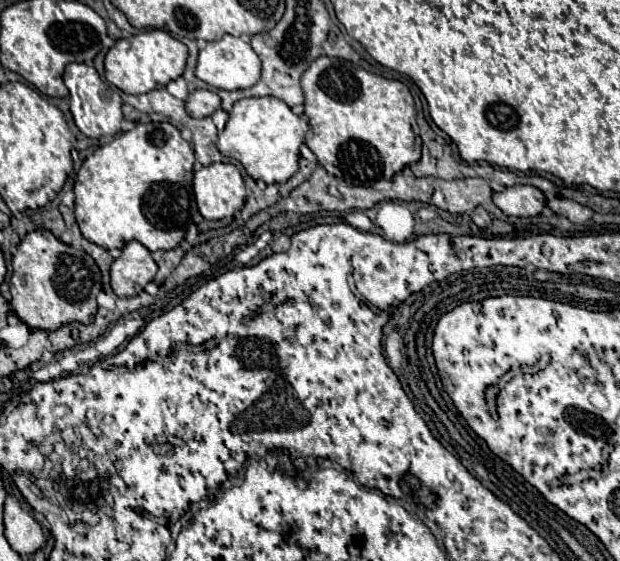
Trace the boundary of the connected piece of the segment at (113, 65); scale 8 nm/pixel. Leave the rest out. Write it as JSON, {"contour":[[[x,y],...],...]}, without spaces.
{"contour":[[[153,29],[153,31],[133,35],[129,39],[119,39],[105,55],[105,77],[123,93],[141,95],[165,87],[169,81],[181,77],[185,71],[187,57],[189,51],[181,41],[171,37],[167,31]]]}

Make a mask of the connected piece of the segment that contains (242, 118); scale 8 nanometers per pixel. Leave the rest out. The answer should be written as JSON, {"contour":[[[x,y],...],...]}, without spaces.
{"contour":[[[249,97],[233,105],[229,121],[219,133],[217,149],[221,155],[237,159],[255,181],[285,183],[299,171],[299,147],[305,143],[307,131],[307,119],[295,115],[281,99]]]}

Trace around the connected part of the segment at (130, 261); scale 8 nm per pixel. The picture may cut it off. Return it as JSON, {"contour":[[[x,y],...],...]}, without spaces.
{"contour":[[[129,241],[123,253],[111,265],[111,287],[117,297],[133,297],[143,291],[143,287],[155,279],[157,263],[151,251],[139,241]]]}

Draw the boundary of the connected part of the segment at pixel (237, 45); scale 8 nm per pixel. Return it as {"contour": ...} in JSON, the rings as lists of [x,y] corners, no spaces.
{"contour":[[[223,35],[219,41],[207,43],[203,51],[199,51],[199,61],[195,75],[205,81],[207,85],[213,85],[217,89],[227,89],[227,91],[237,91],[237,89],[247,89],[253,87],[259,77],[261,77],[261,61],[257,53],[251,49],[249,43],[245,43],[241,37],[233,35]]]}

